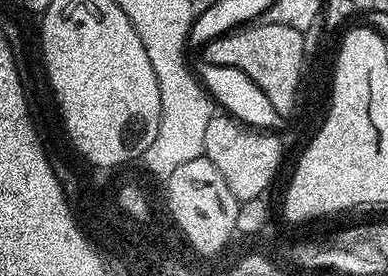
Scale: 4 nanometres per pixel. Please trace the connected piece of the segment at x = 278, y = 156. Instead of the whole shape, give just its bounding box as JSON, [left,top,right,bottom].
[204,114,283,201]

